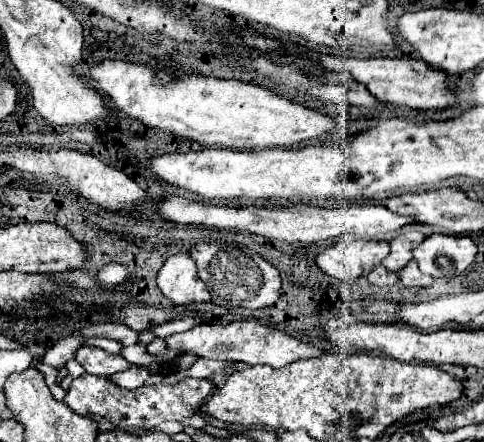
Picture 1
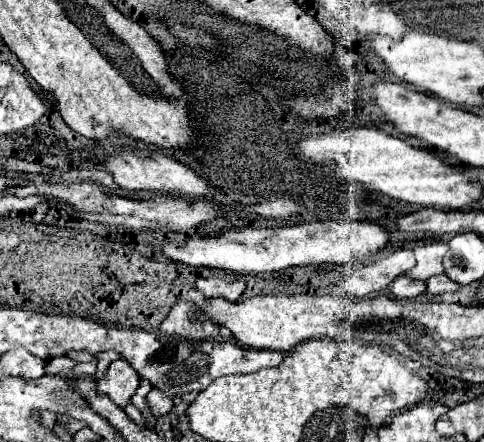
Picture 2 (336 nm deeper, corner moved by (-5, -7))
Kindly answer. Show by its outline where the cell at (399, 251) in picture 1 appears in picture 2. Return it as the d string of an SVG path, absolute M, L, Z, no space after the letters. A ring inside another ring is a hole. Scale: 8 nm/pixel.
M420 242L416 248L416 266L406 272L406 276L416 280L428 280L434 274L442 274L442 258L446 246L440 242Z

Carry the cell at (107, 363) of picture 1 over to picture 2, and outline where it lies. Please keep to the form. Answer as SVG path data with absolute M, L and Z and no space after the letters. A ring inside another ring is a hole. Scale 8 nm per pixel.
M114 360L98 380L98 392L108 394L116 406L124 408L138 388L138 380L140 376L130 364L126 364L124 360Z

